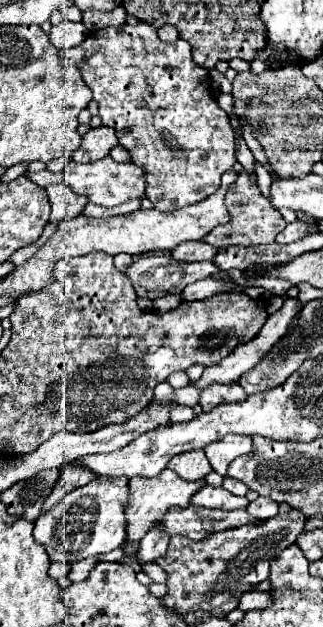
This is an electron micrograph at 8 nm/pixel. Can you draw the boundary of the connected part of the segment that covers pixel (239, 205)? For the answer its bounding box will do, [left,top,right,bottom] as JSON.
[204,170,286,248]

